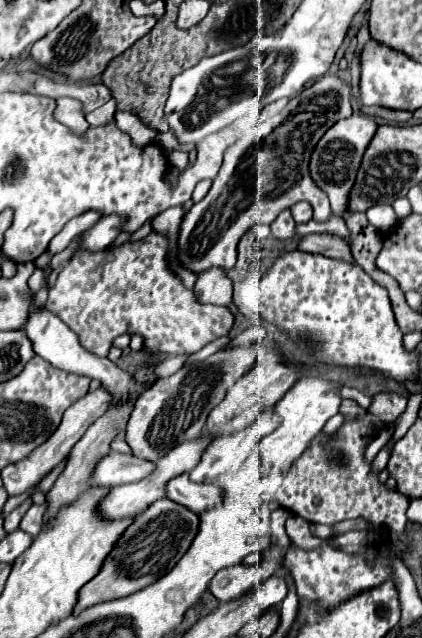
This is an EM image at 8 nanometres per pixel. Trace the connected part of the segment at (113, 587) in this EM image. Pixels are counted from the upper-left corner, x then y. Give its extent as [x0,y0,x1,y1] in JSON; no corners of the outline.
[74,499,198,615]

